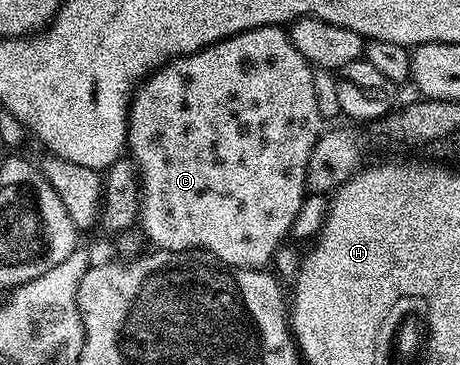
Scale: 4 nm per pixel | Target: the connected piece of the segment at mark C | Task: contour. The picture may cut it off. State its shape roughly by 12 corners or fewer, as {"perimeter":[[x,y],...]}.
{"perimeter":[[257,26],[129,104],[159,250],[268,267],[323,133]]}

